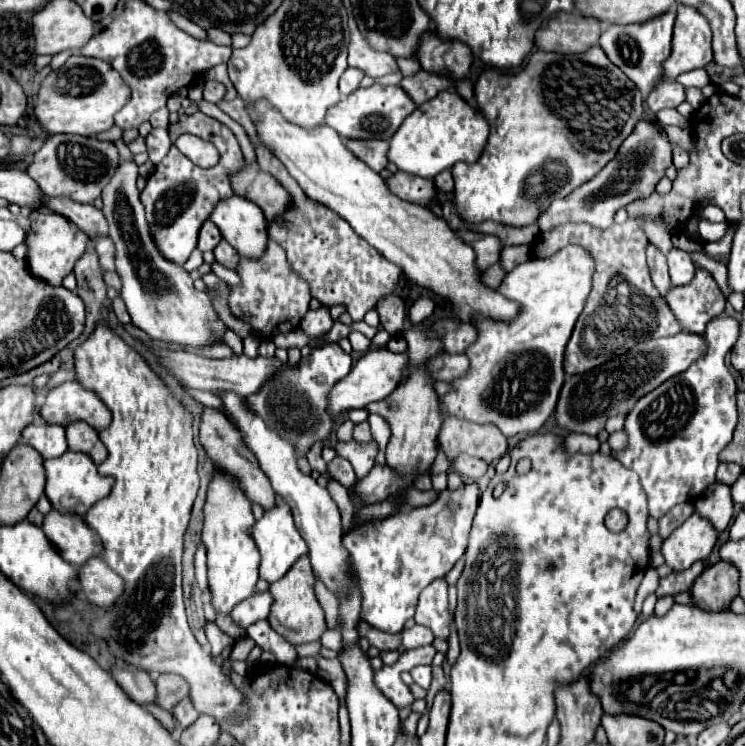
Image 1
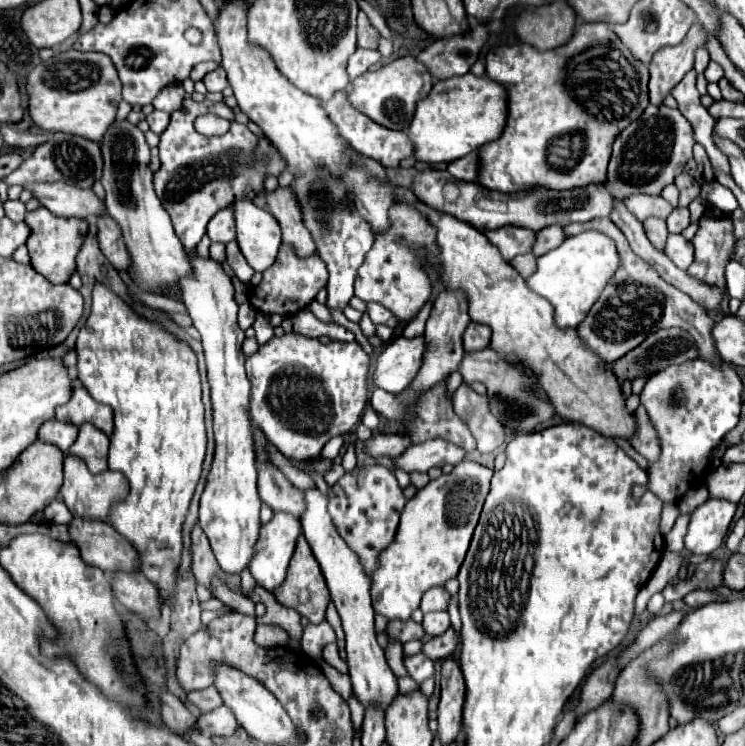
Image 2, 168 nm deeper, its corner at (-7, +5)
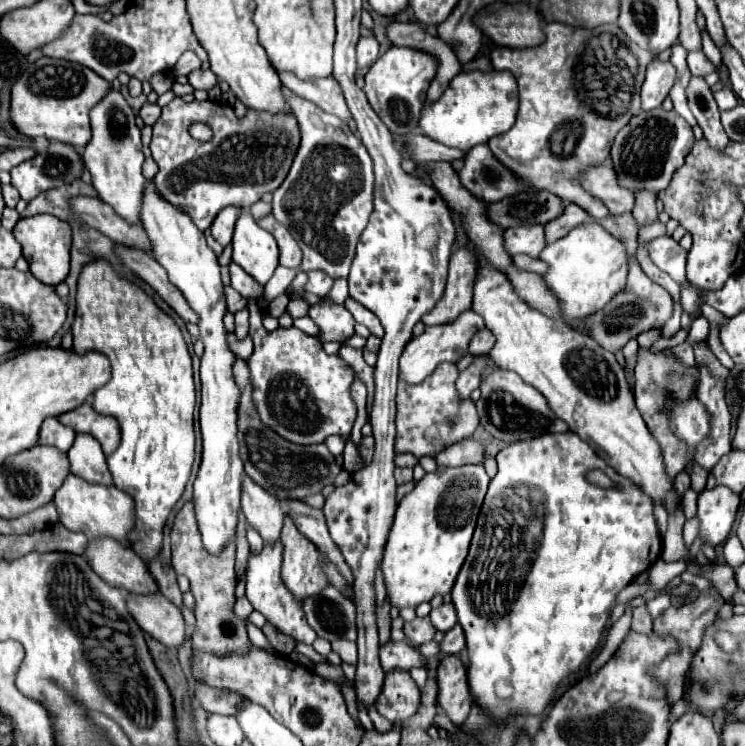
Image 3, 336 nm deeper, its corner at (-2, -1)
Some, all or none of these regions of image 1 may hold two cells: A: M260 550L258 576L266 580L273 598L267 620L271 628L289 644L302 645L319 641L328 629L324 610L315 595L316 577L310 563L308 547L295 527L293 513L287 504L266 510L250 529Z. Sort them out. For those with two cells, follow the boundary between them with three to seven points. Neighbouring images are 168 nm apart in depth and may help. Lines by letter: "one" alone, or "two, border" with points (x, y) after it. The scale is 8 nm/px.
A: two, border (307, 554), (305, 553), (299, 557), (277, 581), (270, 585)

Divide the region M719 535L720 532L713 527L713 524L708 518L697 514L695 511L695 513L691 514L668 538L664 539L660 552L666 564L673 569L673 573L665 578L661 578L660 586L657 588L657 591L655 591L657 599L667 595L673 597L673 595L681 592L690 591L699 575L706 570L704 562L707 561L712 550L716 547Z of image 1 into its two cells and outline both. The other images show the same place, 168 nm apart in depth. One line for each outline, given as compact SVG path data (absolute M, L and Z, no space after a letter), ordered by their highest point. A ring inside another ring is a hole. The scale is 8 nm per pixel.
M695 511L664 539L660 552L673 571L686 570L697 561L707 561L719 535L708 518Z
M697 561L691 567L686 570L673 571L665 578L661 578L660 586L655 591L657 599L663 598L667 595L679 594L681 592L690 591L693 583L701 575L703 571L706 570L706 565L704 561Z

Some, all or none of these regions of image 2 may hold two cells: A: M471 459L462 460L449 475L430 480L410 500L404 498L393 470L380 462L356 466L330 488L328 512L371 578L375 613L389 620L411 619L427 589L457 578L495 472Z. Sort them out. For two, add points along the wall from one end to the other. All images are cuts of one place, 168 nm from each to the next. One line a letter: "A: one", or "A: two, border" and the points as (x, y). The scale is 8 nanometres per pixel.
A: two, border (406, 500), (399, 514), (395, 534), (379, 553), (376, 566), (370, 577)

